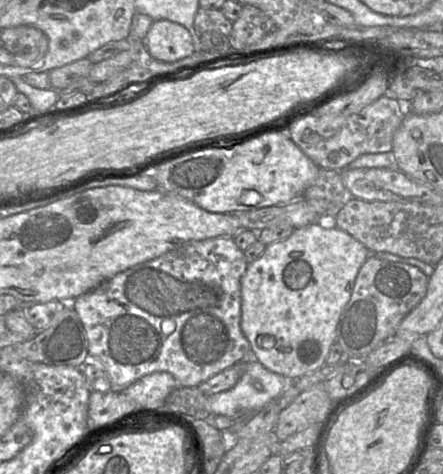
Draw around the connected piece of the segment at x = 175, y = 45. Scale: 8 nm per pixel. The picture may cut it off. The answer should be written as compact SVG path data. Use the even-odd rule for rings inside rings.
M166 19L153 21L144 44L154 59L168 63L194 53L189 31L183 25Z

